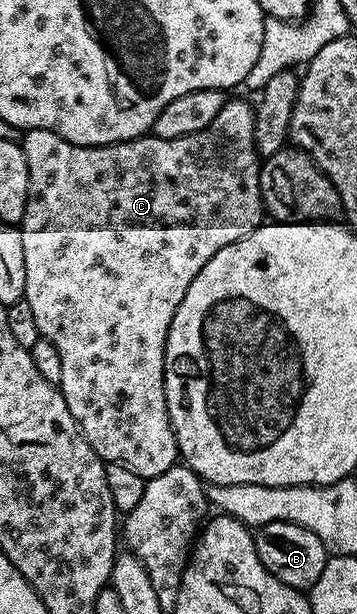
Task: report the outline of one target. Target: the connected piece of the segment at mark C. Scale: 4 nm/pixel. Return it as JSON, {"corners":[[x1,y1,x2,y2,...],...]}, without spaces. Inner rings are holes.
{"corners":[[225,100,218,119,194,135,182,135,178,139,158,139,151,135,136,137,132,141,120,141,116,145,75,145,62,135,45,129,29,129,23,134,22,144,26,151,26,167,30,167,30,191,26,203,26,215,19,223,22,235,22,255,26,255,26,287,24,300,30,303,38,331,43,340,58,347,62,359,62,379,59,383,61,395,66,399,70,415,74,415,80,433,90,447,105,463,125,465,145,479,162,475,177,464,176,440,166,407,166,339,176,308,182,303,194,275,230,243,250,235,258,226,265,224,264,200,260,190,260,166,262,158,254,143,254,119,256,114,251,104,244,101]]}

